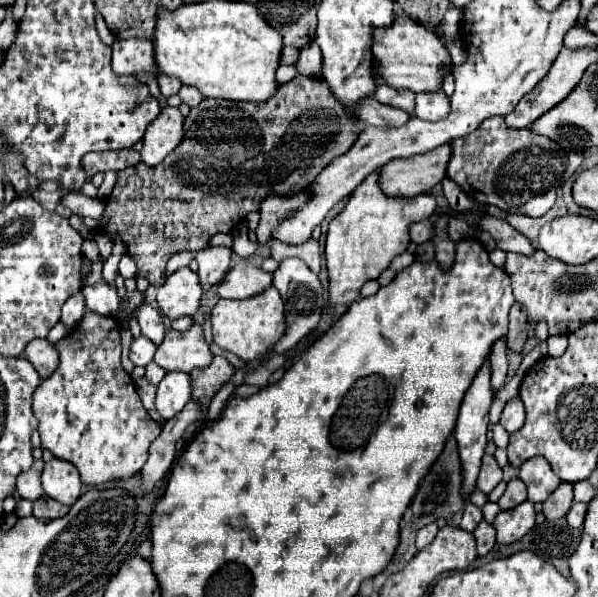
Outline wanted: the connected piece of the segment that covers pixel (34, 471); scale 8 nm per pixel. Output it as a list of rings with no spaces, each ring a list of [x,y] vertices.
[[[35,460],[31,470],[25,470],[23,474],[19,474],[17,478],[17,492],[23,500],[39,500],[39,496],[43,496],[43,486],[41,486],[41,470],[43,470],[43,460]]]

